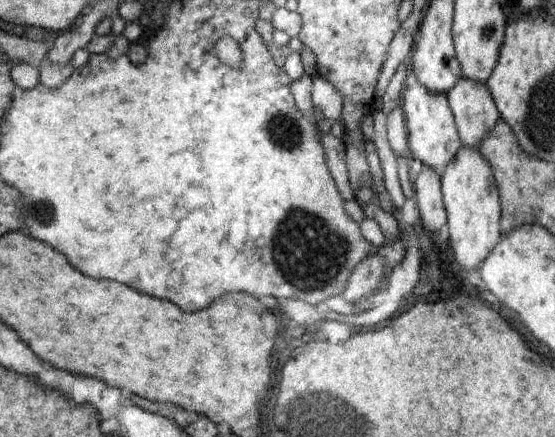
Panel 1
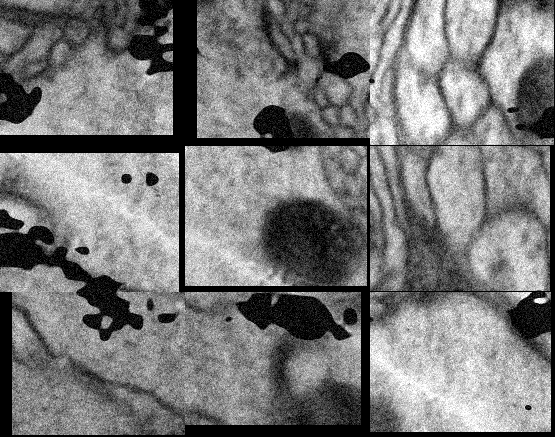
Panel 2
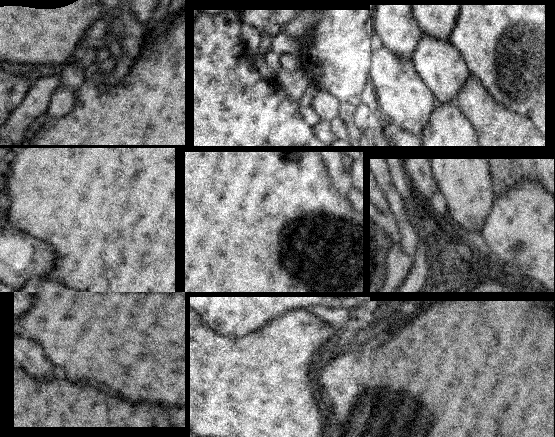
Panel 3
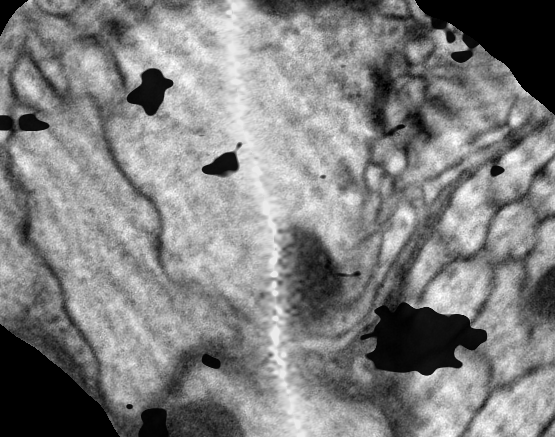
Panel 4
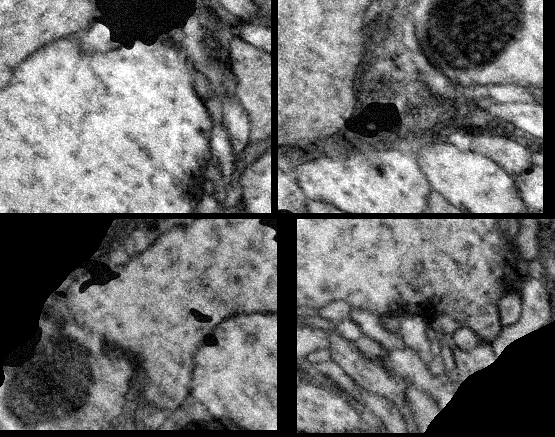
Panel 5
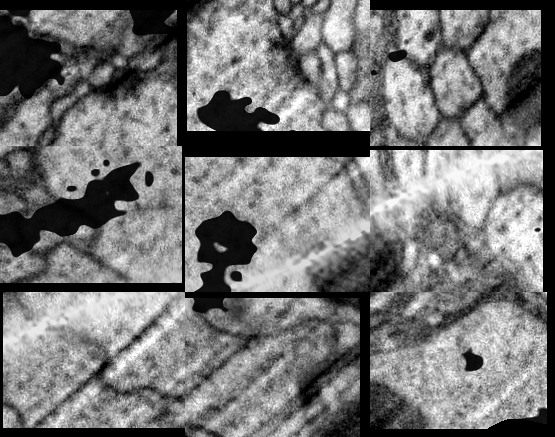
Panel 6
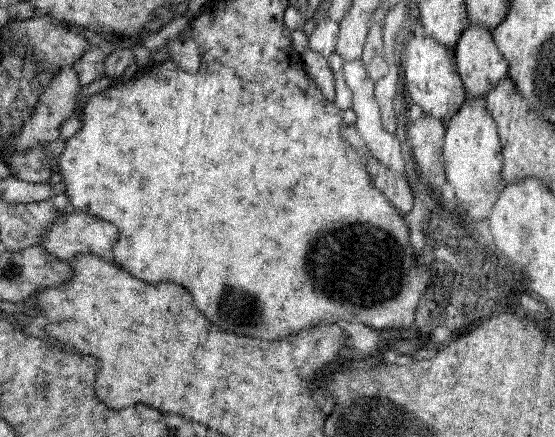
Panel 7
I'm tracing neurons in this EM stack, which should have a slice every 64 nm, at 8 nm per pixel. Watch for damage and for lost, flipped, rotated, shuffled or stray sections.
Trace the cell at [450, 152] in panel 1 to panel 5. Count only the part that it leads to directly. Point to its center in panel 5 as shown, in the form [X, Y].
[316, 410]

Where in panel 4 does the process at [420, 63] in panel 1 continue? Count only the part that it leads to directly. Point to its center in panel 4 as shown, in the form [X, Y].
[514, 171]

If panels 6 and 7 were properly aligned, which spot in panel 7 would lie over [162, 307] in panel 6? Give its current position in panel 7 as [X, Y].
[152, 323]

